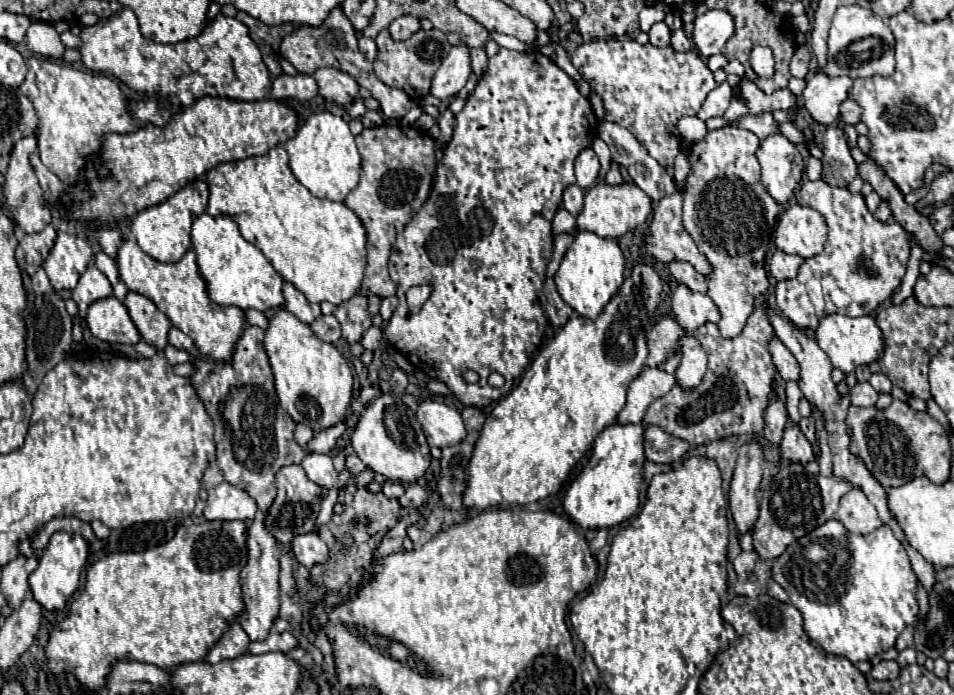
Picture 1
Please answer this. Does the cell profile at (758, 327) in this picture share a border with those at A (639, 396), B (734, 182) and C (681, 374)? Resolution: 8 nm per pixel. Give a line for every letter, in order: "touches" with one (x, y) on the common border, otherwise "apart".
A: touches (656, 399)
B: touches (742, 328)
C: touches (694, 388)

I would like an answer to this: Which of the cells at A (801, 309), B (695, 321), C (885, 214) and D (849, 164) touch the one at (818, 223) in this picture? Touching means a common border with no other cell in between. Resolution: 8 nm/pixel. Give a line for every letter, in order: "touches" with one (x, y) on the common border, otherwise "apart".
A: touches (826, 225)
B: apart
C: apart
D: apart

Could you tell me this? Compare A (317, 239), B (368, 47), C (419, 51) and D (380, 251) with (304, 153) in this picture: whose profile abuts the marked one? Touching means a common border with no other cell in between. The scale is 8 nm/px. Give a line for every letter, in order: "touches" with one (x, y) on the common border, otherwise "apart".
A: touches (302, 183)
B: apart
C: apart
D: touches (360, 168)

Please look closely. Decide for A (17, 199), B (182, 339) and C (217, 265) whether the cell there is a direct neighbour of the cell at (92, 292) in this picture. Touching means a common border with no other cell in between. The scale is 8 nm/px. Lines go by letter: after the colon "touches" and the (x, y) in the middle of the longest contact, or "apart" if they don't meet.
A: apart
B: apart
C: apart

